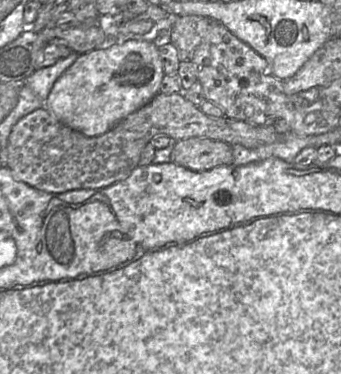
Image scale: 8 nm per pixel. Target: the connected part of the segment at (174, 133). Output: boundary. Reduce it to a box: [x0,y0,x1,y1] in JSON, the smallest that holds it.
[7,92,281,193]

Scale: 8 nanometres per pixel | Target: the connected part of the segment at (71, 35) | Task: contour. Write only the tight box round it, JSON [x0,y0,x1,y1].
[39,25,119,55]

